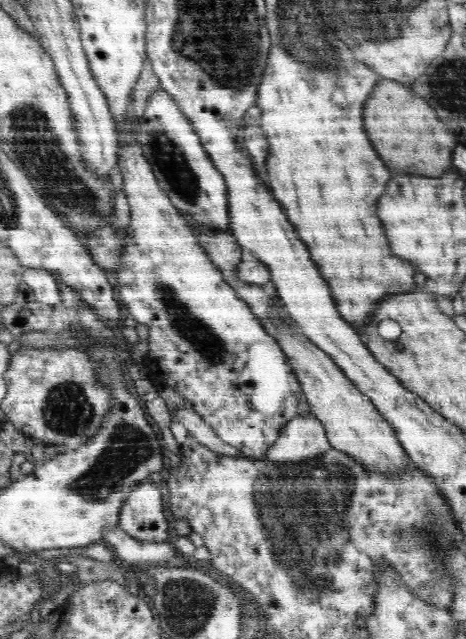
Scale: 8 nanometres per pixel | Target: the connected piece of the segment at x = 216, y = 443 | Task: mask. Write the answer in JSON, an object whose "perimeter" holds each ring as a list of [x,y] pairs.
{"perimeter":[[[183,406],[175,409],[170,413],[170,419],[180,434],[191,435],[211,452],[219,456],[239,456],[240,450],[223,442],[193,408]]]}

